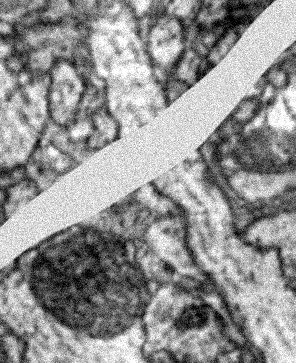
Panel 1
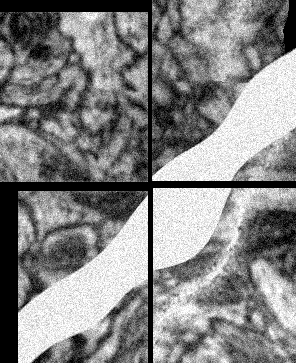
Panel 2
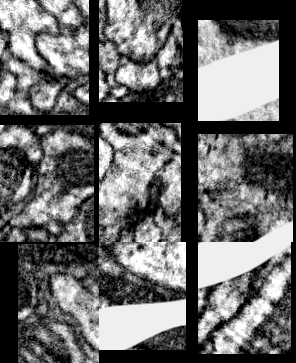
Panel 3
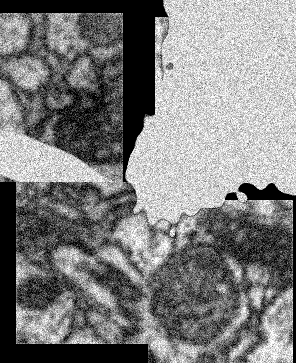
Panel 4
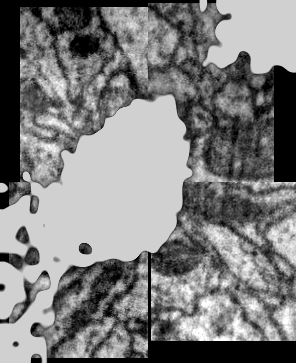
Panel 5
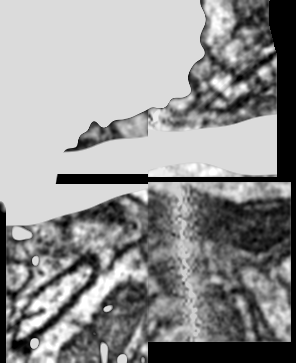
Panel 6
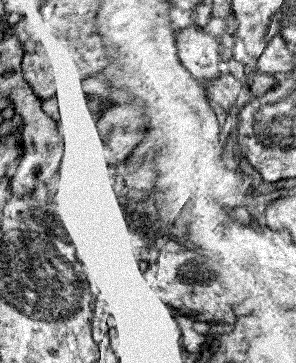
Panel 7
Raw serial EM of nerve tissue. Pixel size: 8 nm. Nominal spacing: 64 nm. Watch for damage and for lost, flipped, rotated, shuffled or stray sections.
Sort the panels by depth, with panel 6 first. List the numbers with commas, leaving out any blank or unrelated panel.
6, 3, 2, 5, 4, 7, 1

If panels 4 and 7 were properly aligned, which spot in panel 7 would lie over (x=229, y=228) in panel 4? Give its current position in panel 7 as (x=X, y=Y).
(x=50, y=220)

